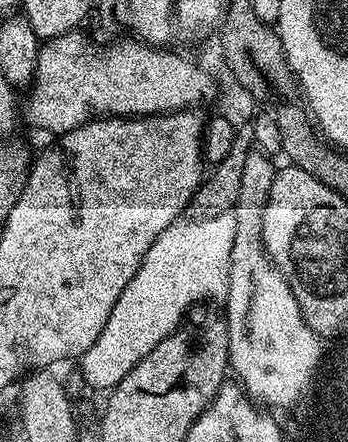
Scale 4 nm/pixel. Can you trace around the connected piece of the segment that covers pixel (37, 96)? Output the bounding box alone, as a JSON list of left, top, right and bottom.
[24,31,216,135]

